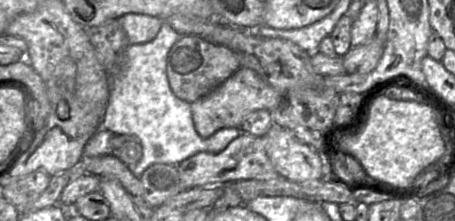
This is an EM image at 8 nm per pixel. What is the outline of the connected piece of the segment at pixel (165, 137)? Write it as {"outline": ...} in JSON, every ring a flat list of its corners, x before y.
{"outline":[[163,22,158,35,152,41,144,44,129,44,121,54,118,68,110,76,110,98,102,121,102,127,87,142,83,157,99,157,113,153,111,138,114,134,135,137,142,145,142,158,135,165,128,165,130,171,138,178,153,164,178,165,182,161,200,153,219,153,223,151,241,133,240,128,225,128,217,131,211,137,202,138,195,129,191,104,179,99,172,91,167,76,167,58,173,45,180,40,173,27]]}

